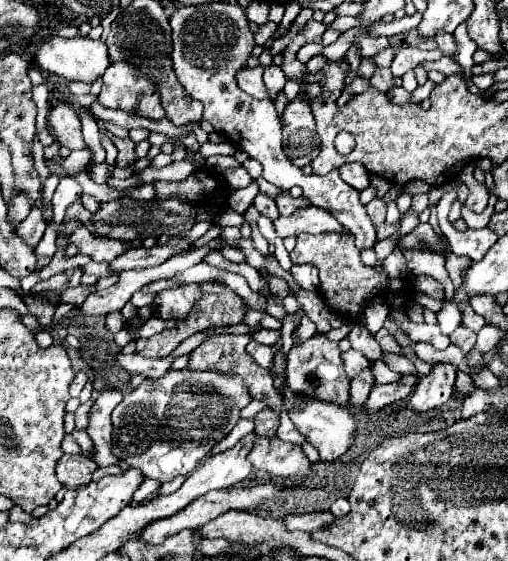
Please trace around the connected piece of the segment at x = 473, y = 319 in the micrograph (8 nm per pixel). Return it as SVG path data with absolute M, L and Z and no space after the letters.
M463 302L461 304L461 312L462 312L462 324L464 326L468 326L470 330L474 330L474 332L478 332L480 328L482 328L482 316L478 316L469 302Z

